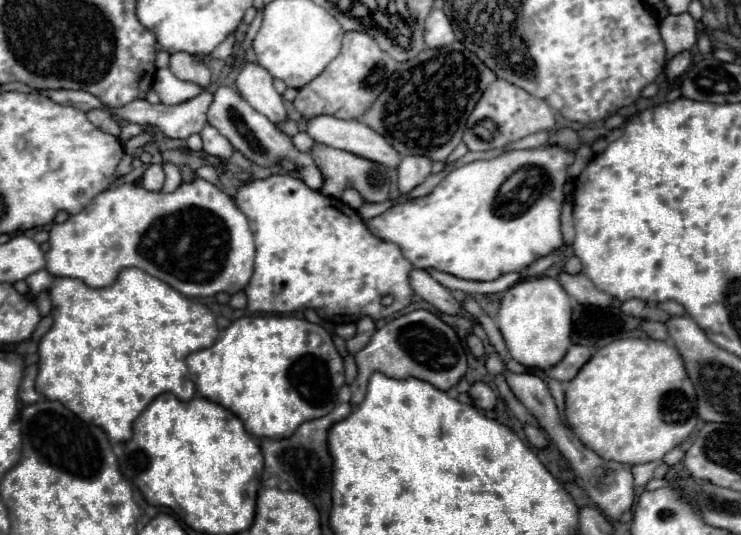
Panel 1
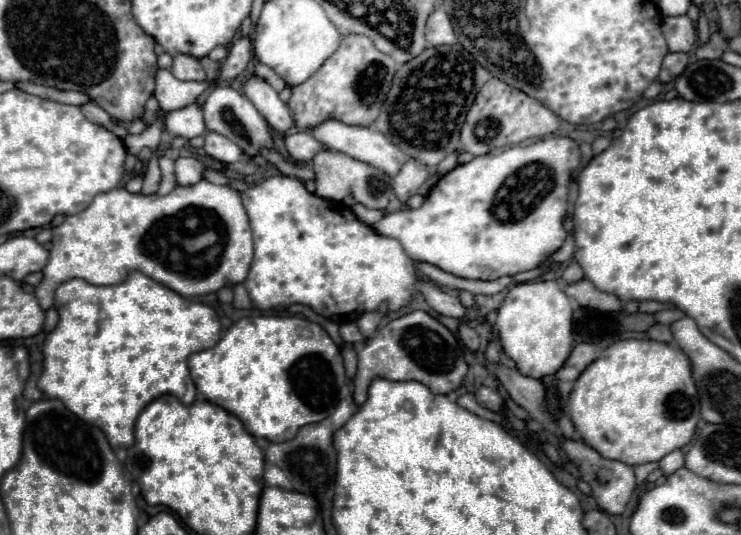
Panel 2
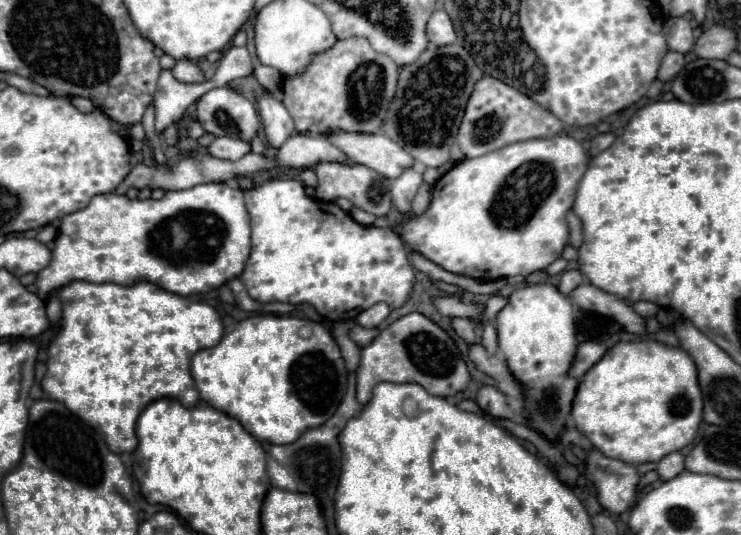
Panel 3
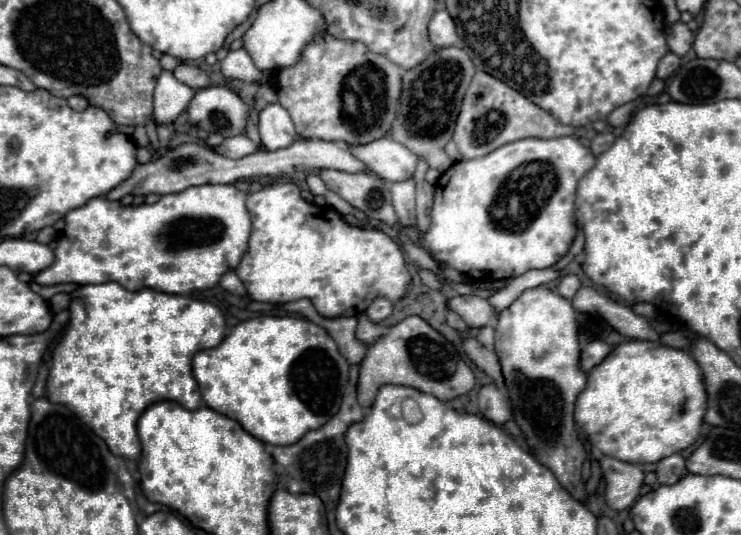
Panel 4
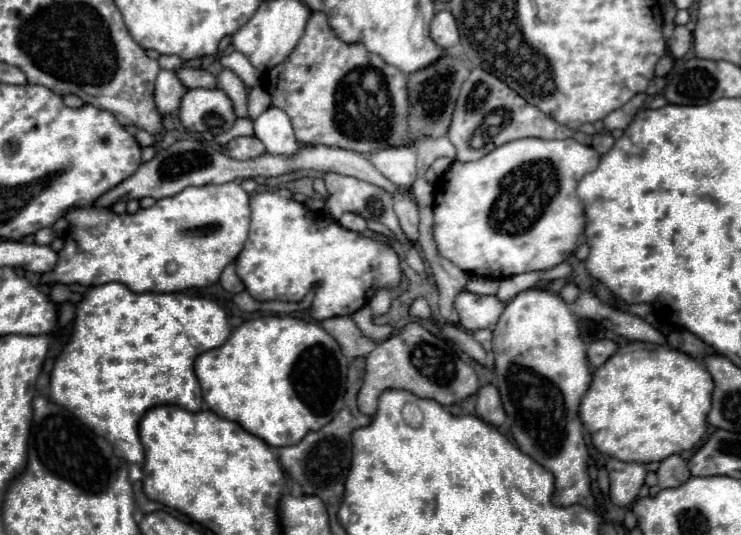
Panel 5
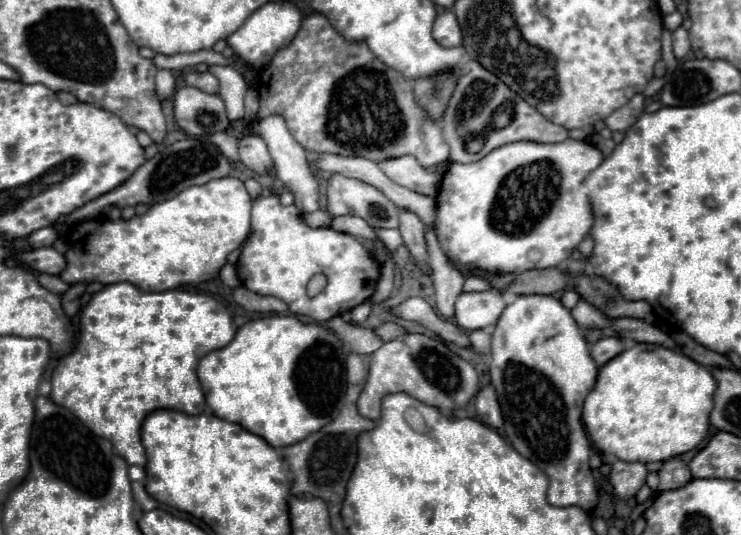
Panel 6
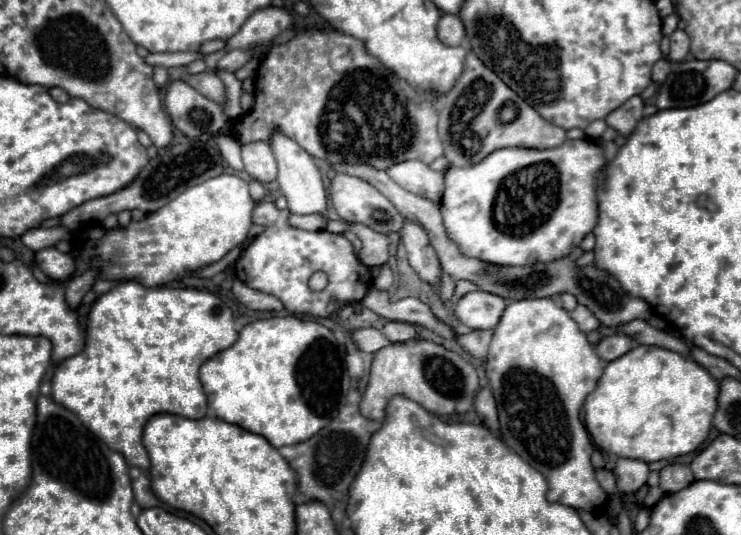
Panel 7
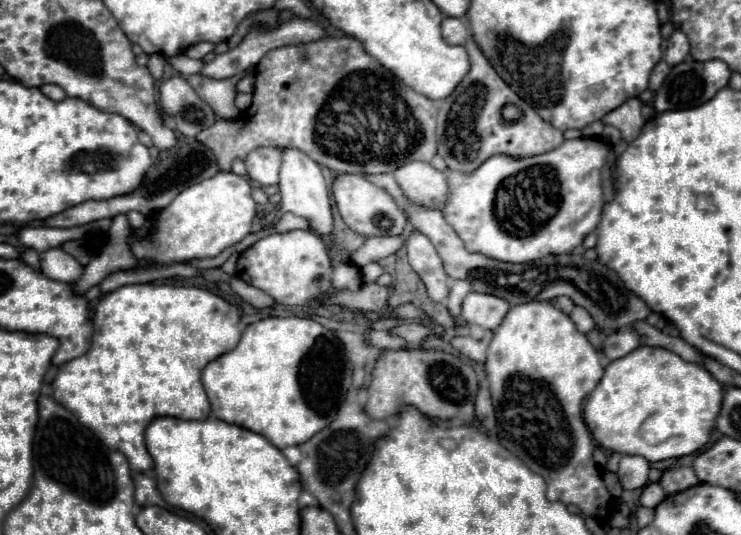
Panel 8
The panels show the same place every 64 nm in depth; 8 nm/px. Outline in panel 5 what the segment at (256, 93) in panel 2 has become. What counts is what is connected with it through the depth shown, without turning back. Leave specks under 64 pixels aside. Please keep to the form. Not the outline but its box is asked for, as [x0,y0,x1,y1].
[254,108,300,156]

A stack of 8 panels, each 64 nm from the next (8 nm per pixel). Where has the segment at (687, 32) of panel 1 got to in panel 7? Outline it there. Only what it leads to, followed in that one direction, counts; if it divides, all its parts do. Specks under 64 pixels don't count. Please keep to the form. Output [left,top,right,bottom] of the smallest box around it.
[668,30,690,62]

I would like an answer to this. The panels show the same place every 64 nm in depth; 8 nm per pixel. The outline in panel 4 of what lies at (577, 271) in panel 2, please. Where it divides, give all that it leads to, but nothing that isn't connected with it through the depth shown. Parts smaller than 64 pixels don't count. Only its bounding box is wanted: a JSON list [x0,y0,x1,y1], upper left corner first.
[558,274,582,300]

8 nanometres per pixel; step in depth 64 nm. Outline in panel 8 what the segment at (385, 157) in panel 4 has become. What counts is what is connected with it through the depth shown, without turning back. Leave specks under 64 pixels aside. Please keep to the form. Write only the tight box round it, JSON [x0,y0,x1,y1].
[392,162,448,210]

